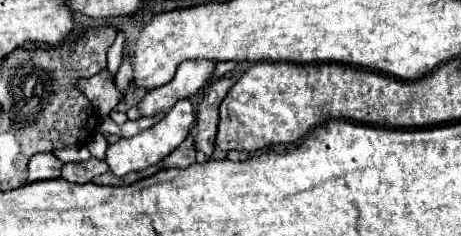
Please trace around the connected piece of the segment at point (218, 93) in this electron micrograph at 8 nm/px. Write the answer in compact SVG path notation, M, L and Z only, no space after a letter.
M220 78L208 84L208 90L202 96L202 102L198 106L198 120L196 120L196 150L204 154L206 158L214 152L214 140L216 140L216 126L218 126L218 106L230 86L234 84L234 78Z

